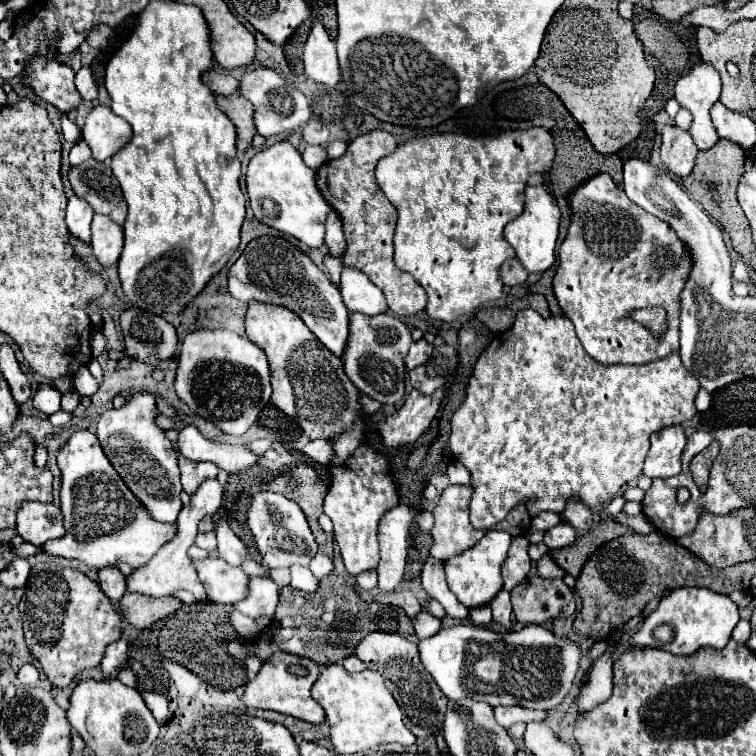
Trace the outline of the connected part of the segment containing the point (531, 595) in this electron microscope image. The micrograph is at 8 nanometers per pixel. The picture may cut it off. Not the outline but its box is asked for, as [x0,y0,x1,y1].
[511,573,575,625]

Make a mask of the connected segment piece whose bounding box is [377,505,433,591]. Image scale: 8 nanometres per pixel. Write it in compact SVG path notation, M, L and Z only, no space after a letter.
M397 505L381 517L378 526L380 545L379 589L395 591L405 575L405 561L409 551L409 531L411 523L417 521L421 531L429 531L433 527L431 513L417 513L407 505Z

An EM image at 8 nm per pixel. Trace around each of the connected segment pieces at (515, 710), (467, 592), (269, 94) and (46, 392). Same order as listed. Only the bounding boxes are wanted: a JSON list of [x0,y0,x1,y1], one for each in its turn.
[[493,705,549,729],[445,530,511,609],[239,67,311,137],[33,383,61,415]]

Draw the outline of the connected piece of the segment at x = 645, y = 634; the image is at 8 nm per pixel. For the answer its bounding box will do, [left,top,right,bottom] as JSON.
[629,587,737,657]

